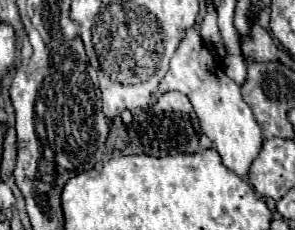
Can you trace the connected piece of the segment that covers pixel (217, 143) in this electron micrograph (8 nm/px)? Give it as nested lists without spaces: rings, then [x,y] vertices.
[[[195,23],[193,27],[185,29],[183,41],[179,43],[169,73],[161,79],[155,97],[161,97],[167,91],[179,91],[187,95],[187,99],[193,105],[193,111],[197,115],[201,133],[205,133],[213,149],[219,151],[223,165],[231,171],[235,171],[239,177],[247,177],[247,171],[259,153],[259,147],[263,143],[261,129],[249,109],[249,105],[241,97],[241,87],[227,77],[225,69],[221,67],[221,59],[207,47],[207,43],[201,37],[201,23]]]

